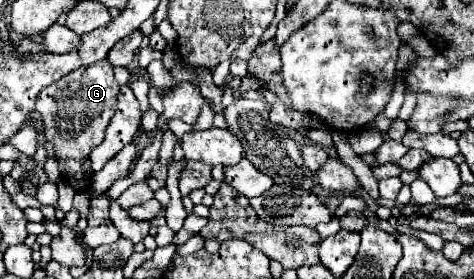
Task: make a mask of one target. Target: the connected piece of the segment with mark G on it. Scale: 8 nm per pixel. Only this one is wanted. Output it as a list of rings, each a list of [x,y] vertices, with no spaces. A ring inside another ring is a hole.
[[[101,59],[101,63],[71,71],[57,83],[45,87],[37,97],[37,111],[47,127],[45,139],[55,145],[63,179],[77,191],[89,189],[89,183],[85,183],[87,173],[83,171],[81,163],[105,139],[105,129],[117,107],[117,93],[119,83],[113,77],[113,67],[107,59]]]

